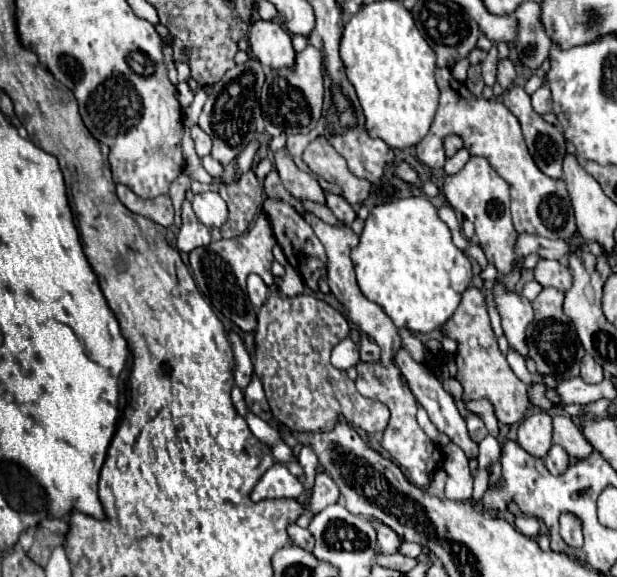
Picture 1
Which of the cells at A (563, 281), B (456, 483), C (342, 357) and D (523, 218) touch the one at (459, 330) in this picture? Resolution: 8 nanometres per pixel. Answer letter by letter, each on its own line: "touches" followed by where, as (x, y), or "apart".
A: apart
B: apart
C: apart
D: apart

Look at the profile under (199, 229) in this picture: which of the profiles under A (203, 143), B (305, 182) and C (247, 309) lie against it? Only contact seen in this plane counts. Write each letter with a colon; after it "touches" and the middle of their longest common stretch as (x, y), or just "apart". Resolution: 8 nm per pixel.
A: apart
B: apart
C: touches (202, 245)

